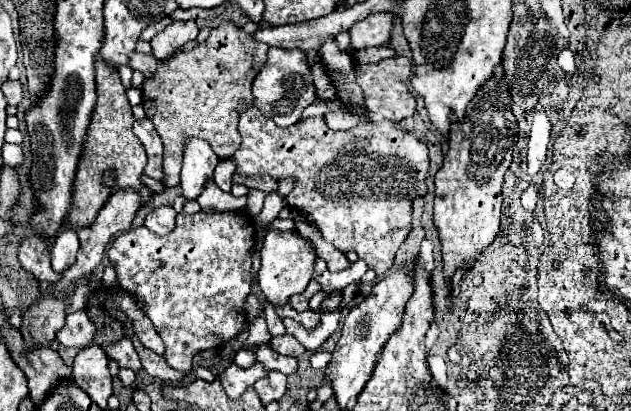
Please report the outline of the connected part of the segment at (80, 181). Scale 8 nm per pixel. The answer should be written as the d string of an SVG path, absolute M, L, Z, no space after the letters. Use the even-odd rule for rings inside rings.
M98 57L96 61L96 93L98 93L98 103L92 113L92 121L88 127L88 137L84 143L84 151L78 163L76 171L76 181L74 181L74 193L72 193L72 209L68 213L68 223L76 229L90 227L100 213L102 205L108 201L108 197L116 191L122 189L134 189L142 195L142 201L148 201L152 189L142 181L144 167L146 167L146 153L138 137L132 133L132 107L126 97L126 89L120 83L120 75L116 71L110 71ZM106 171L114 171L116 179L112 187L106 187L102 177Z

